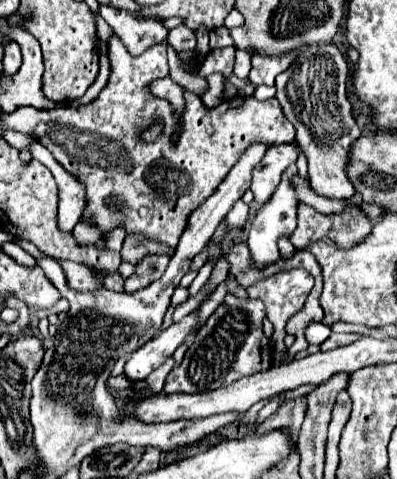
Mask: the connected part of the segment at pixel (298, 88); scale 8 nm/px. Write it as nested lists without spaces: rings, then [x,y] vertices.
[[[335,43],[311,45],[299,51],[291,67],[281,73],[275,81],[277,101],[283,107],[287,119],[295,125],[295,141],[303,149],[309,167],[311,187],[331,199],[349,199],[355,193],[355,187],[345,175],[345,163],[349,163],[349,147],[361,135],[355,119],[351,117],[351,103],[347,99],[347,77],[349,63],[347,57]]]

